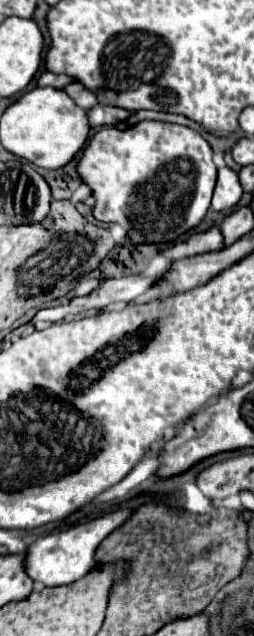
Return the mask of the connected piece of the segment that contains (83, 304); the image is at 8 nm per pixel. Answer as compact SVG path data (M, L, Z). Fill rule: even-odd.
M128 276L128 278L118 278L118 280L106 280L96 292L84 298L74 298L74 304L68 308L70 312L84 312L90 308L104 308L112 302L132 302L146 290L150 290L156 284L154 278L140 278L140 276Z

